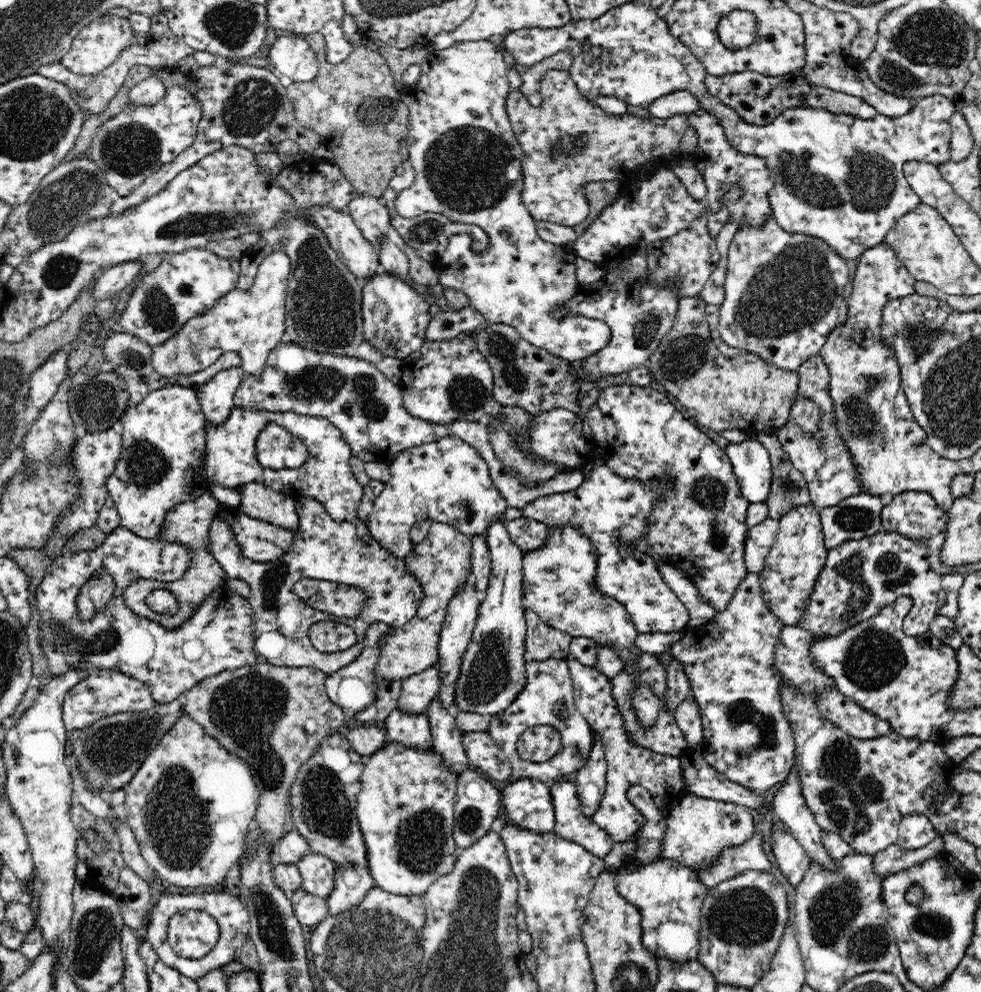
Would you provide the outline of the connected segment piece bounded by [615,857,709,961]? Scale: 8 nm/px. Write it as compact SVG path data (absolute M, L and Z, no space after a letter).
M661 857L636 870L628 870L621 866L616 868L615 872L616 888L619 894L628 900L628 903L634 904L641 914L644 947L656 957L666 957L674 961L696 959L697 953L670 952L670 946L676 946L676 944L668 942L668 940L660 940L666 932L670 934L670 930L666 928L666 922L684 922L684 924L690 924L692 928L700 928L699 918L709 888L700 882L696 870L676 860Z

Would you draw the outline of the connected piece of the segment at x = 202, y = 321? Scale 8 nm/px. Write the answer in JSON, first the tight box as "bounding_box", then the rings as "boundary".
{"bounding_box":[151,252,291,377],"boundary":[[[285,252],[270,253],[259,264],[252,288],[246,291],[238,288],[232,289],[232,292],[222,296],[210,310],[206,310],[200,316],[194,316],[192,320],[188,320],[188,324],[184,324],[180,332],[165,340],[164,344],[154,347],[151,359],[152,367],[162,377],[189,375],[207,369],[228,352],[236,352],[241,357],[241,366],[245,374],[260,376],[267,367],[270,352],[280,344],[286,331],[287,280],[290,267],[291,262]]]}

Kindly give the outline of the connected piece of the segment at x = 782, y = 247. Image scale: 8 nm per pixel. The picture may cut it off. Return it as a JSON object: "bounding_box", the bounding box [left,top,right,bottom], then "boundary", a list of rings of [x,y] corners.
{"bounding_box":[718,217,850,371],"boundary":[[[768,217],[764,224],[740,223],[729,244],[725,298],[719,306],[718,335],[725,344],[754,353],[785,371],[796,371],[806,360],[817,356],[828,333],[839,326],[839,309],[844,302],[850,266],[828,243],[804,233],[790,233]]]}

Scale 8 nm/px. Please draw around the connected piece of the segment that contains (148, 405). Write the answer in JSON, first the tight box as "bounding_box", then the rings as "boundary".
{"bounding_box":[106,385,209,539],"boundary":[[[166,385],[148,393],[140,404],[130,404],[123,416],[122,452],[116,462],[114,474],[106,480],[108,497],[114,501],[119,518],[118,526],[132,531],[145,539],[158,539],[162,522],[168,511],[180,503],[196,500],[209,492],[209,482],[205,477],[203,454],[206,436],[206,416],[194,388],[182,385]]]}

